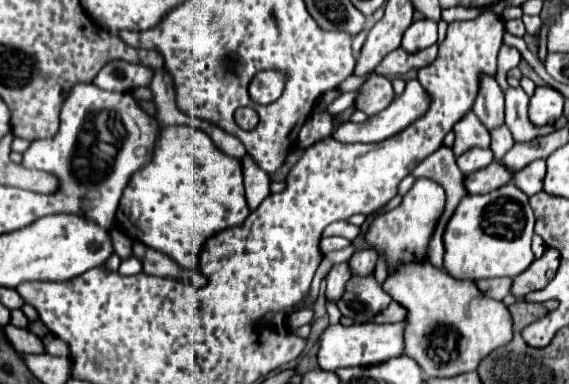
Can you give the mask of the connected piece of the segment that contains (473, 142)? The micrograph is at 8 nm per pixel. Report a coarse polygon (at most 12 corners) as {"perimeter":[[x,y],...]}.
{"perimeter":[[473,111],[455,129],[455,157],[489,147],[489,131]]}

